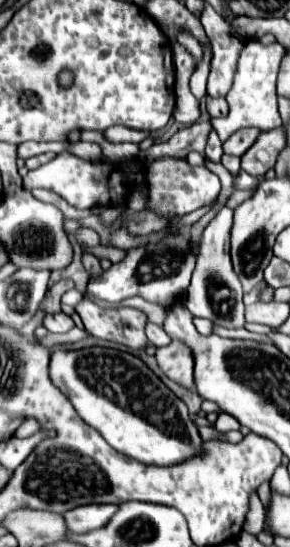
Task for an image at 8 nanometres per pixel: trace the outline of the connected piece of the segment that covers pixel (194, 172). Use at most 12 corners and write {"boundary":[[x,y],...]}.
{"boundary":[[185,159],[147,167],[147,207],[187,215],[221,191]]}

